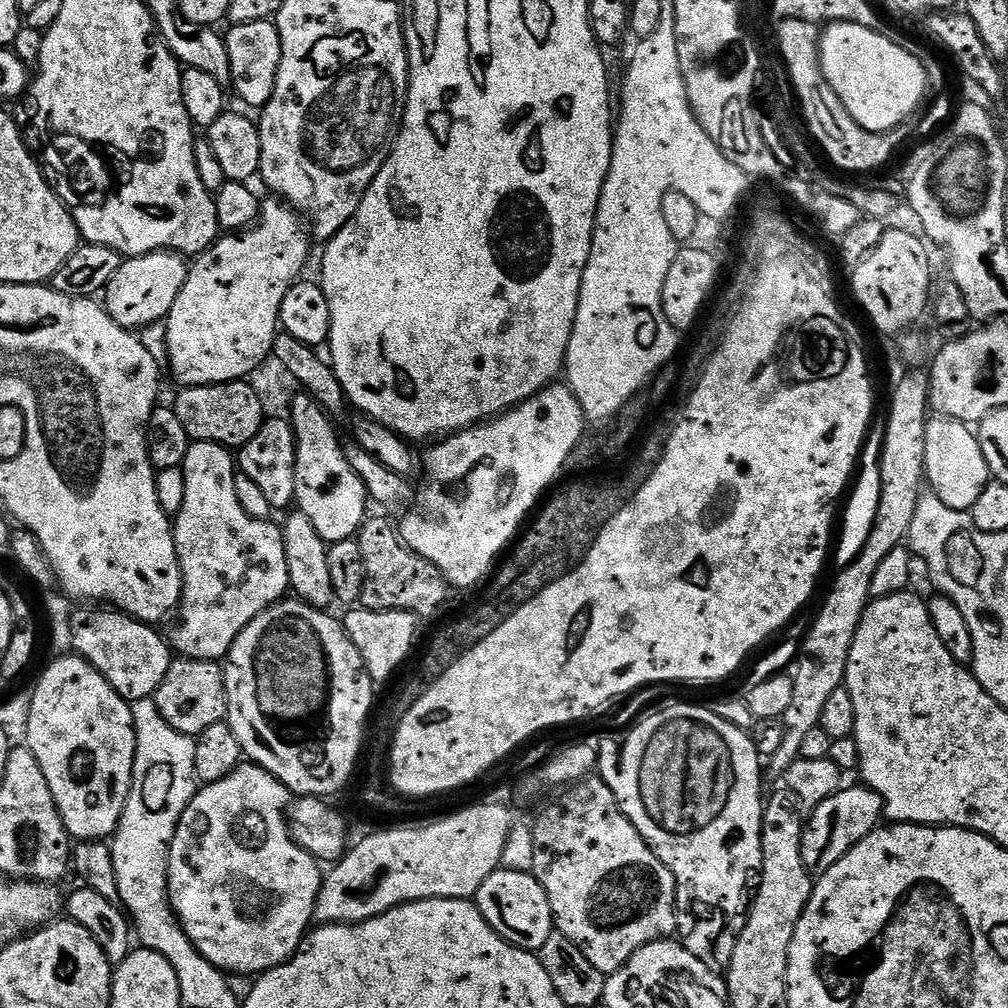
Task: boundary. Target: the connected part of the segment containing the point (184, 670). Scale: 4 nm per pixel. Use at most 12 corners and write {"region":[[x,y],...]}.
{"region":[[173,659],[154,699],[193,738],[228,715],[223,667]]}

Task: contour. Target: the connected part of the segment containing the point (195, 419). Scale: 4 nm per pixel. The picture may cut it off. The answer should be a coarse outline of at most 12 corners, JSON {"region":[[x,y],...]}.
{"region":[[244,380],[184,388],[174,402],[193,441],[239,450],[266,419]]}

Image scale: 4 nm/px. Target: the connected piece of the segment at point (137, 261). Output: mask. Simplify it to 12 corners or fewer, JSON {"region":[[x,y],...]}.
{"region":[[167,250],[127,257],[102,303],[129,330],[161,323],[189,261]]}

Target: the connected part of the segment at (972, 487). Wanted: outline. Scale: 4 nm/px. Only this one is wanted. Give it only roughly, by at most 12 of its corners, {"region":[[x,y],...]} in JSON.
{"region":[[926,424],[931,493],[971,511],[992,479],[977,433]]}

